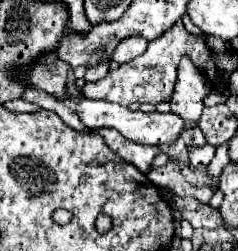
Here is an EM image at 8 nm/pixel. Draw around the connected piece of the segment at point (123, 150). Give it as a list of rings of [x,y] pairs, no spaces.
[[[103,128],[103,130],[99,130],[99,134],[103,136],[105,144],[109,148],[113,148],[113,152],[117,152],[117,156],[121,156],[125,162],[137,166],[141,172],[147,172],[151,166],[151,160],[161,152],[159,148],[133,144],[131,140],[125,140],[125,136],[121,136],[117,130],[111,130],[111,128]]]

